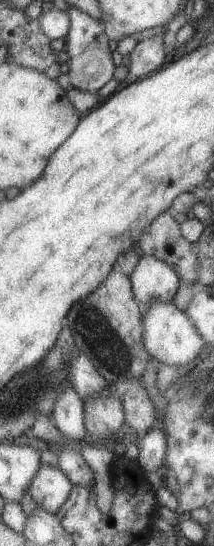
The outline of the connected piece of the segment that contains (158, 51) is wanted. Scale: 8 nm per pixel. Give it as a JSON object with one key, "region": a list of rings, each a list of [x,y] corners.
{"region":[[[165,33],[154,34],[147,40],[135,44],[130,53],[131,62],[128,67],[128,78],[133,81],[142,79],[159,70],[166,62],[163,51],[163,36]]]}

